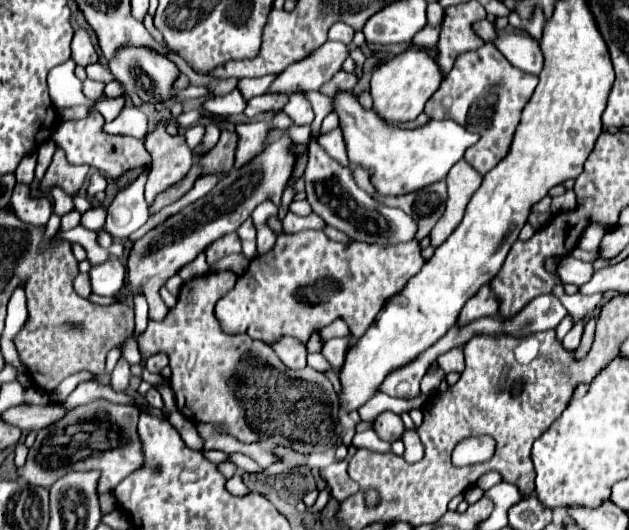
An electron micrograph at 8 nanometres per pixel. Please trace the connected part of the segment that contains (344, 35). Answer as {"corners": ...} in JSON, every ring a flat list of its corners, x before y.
{"corners":[[335,23,335,25,331,25,331,29,329,29,329,39,331,39,331,41,341,41,341,43,351,45,353,29,351,29,347,23]]}

